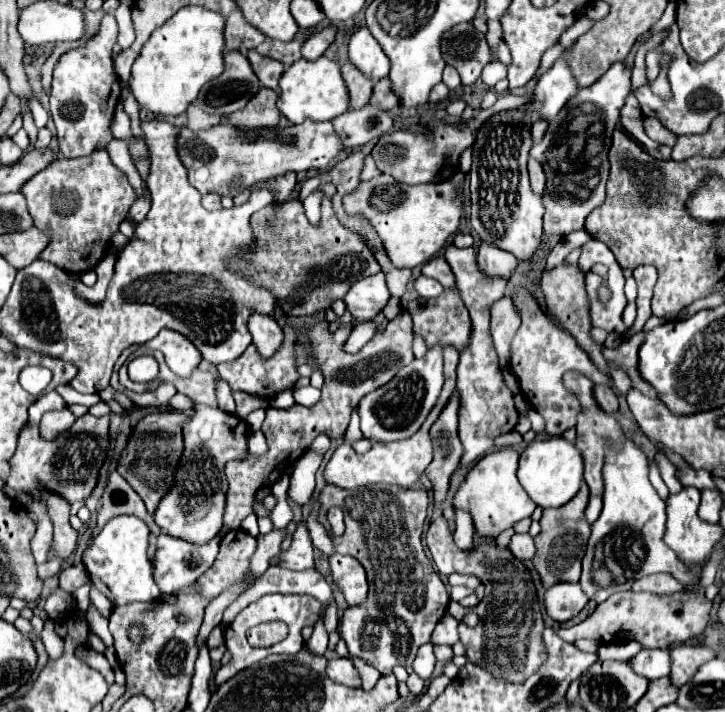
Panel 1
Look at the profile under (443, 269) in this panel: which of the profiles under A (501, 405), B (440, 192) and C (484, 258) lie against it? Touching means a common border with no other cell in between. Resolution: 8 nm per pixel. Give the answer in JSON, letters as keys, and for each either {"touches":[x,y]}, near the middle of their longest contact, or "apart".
{"A":{"touches":[451,271]},"B":{"touches":[429,259]},"C":"apart"}

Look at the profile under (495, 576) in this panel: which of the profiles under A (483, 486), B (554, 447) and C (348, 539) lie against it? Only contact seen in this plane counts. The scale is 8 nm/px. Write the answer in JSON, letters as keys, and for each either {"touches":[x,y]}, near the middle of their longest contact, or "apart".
{"A":{"touches":[486,538]},"B":"apart","C":{"touches":[436,571]}}

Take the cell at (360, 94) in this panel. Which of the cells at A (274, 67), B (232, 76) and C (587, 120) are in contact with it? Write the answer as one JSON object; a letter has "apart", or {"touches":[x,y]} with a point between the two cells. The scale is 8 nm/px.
{"A":"apart","B":"apart","C":"apart"}

